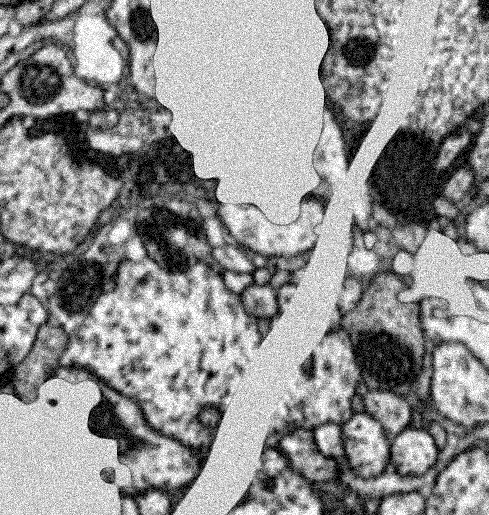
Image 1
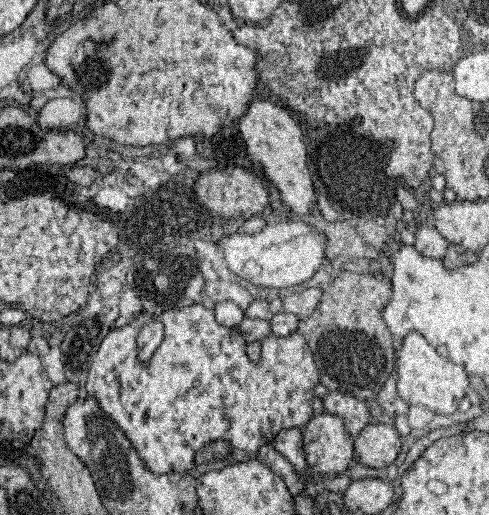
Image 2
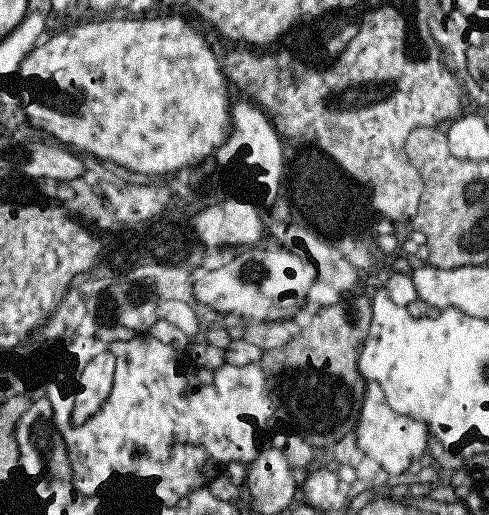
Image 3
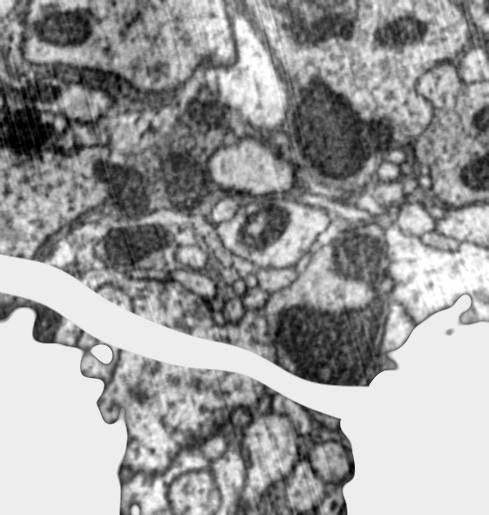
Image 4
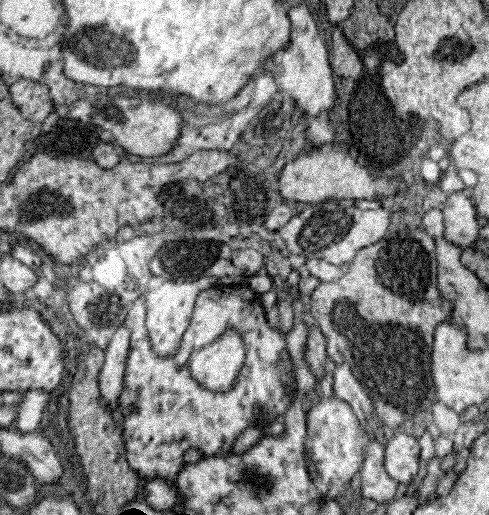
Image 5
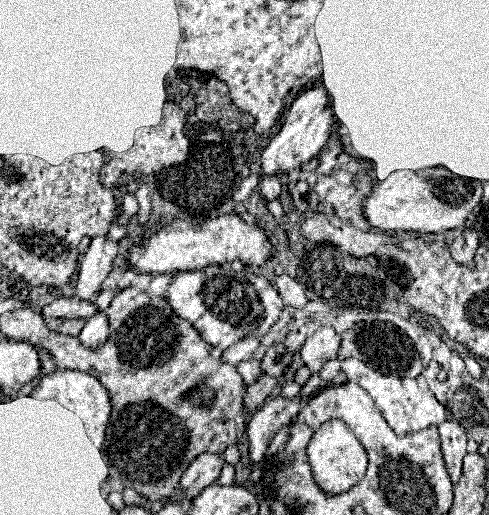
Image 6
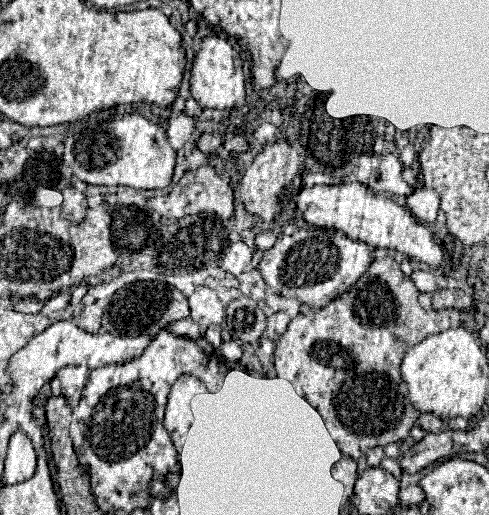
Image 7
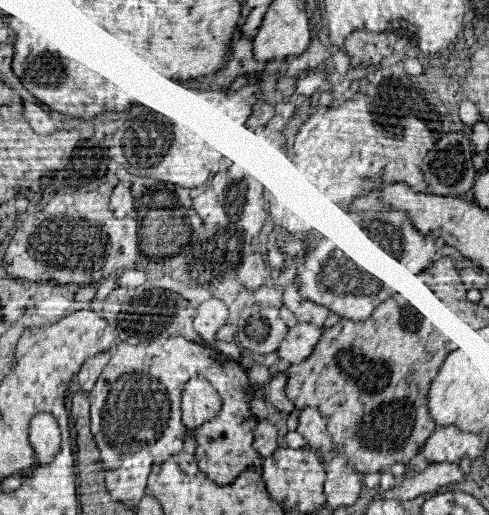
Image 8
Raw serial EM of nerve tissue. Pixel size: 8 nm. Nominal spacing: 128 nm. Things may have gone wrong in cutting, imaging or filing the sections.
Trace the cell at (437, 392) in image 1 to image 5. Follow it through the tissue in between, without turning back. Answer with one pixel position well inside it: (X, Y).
(463, 377)

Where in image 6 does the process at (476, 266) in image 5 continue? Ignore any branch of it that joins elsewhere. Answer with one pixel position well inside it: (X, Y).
(72, 327)

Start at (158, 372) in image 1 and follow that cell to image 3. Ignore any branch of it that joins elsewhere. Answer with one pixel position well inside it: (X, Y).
(165, 431)

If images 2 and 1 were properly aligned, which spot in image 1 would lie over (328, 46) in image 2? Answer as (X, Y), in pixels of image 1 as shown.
(371, 28)

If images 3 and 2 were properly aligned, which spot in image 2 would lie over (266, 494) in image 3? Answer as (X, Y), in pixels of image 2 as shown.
(322, 459)

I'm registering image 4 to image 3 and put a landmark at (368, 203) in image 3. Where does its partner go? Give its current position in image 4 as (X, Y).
(378, 147)

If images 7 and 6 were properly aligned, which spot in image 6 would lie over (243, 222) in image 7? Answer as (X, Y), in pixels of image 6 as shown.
(281, 258)

